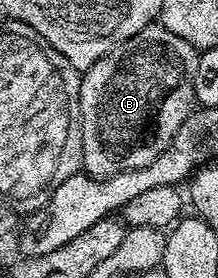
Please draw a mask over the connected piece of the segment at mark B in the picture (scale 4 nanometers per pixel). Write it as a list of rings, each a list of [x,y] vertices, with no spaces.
[[[156,22],[109,50],[96,60],[92,68],[86,69],[79,82],[79,121],[83,131],[82,171],[92,178],[116,176],[149,166],[161,155],[196,107],[193,74],[198,61],[199,52],[192,44],[177,38],[177,34]]]

